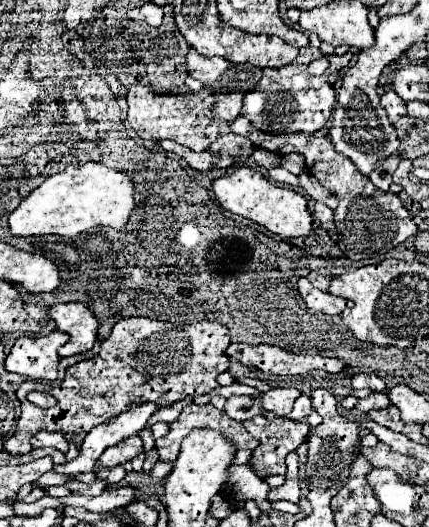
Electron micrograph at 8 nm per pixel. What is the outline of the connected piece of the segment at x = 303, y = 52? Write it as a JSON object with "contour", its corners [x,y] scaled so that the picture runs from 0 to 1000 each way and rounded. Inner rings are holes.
{"contour":[[[716,85],[697,93],[697,104],[683,120],[655,127],[655,131],[613,131],[613,146],[632,146],[632,173],[613,173],[608,165],[580,173],[566,188],[562,218],[580,226],[599,245],[618,252],[734,252],[758,241],[762,226],[772,222],[772,207],[781,195],[781,169],[767,161],[767,142],[776,135],[790,135],[814,123],[818,101],[809,104],[762,104],[767,131],[748,146],[720,146],[711,139],[716,123],[730,112],[758,108],[744,93]],[[632,176],[632,184],[627,184]]]}

